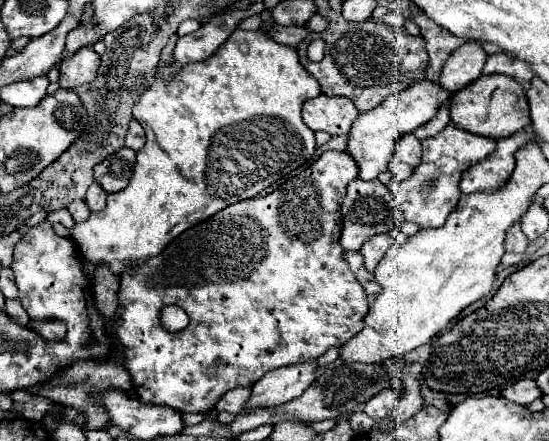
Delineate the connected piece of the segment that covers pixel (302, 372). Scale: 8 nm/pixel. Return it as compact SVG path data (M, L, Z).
M309 359L307 363L287 365L269 371L251 387L251 397L243 411L249 411L251 407L281 405L297 399L317 379L317 369L317 361Z

